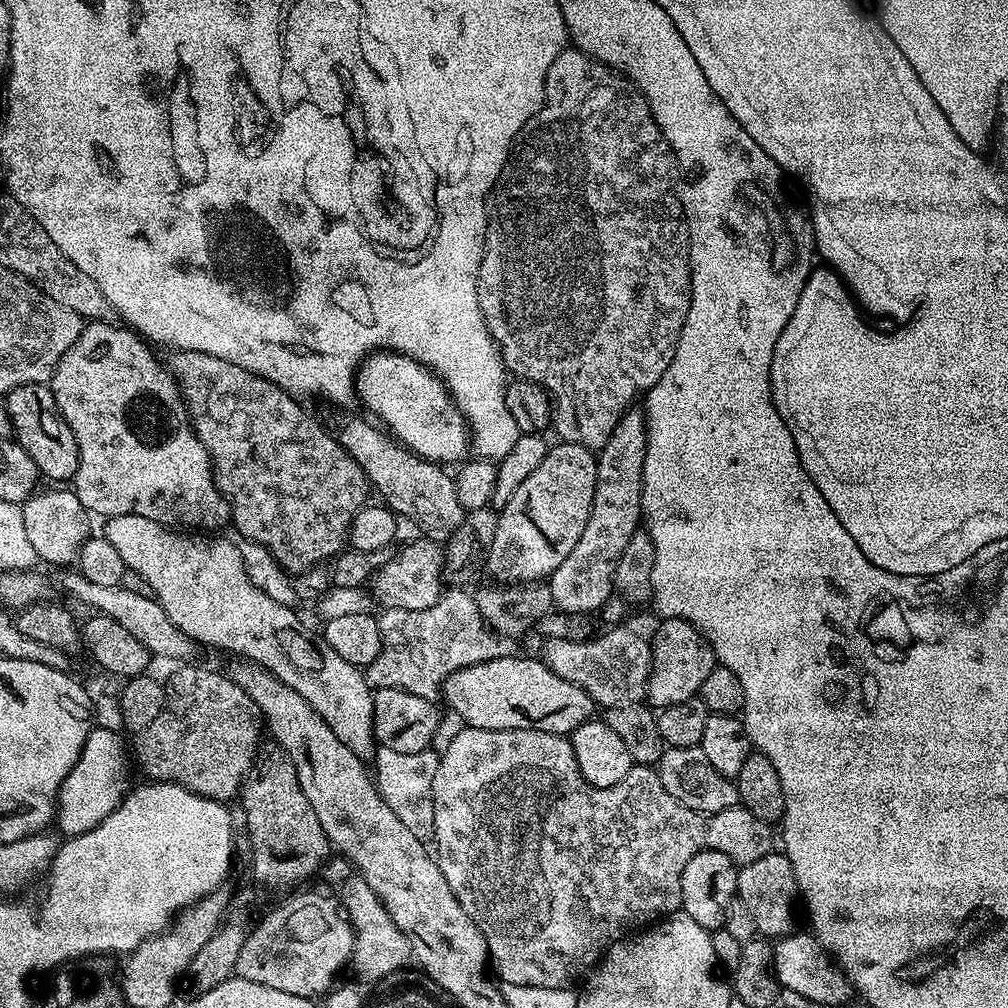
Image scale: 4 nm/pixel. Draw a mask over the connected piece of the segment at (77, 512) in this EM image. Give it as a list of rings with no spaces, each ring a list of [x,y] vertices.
[[[48,486],[45,492],[37,490],[22,505],[22,523],[26,526],[26,535],[30,538],[30,546],[34,546],[37,561],[43,562],[45,560],[48,564],[75,565],[78,554],[90,535],[88,520],[90,520],[90,514],[82,506],[80,499],[76,497],[75,491],[68,486]]]

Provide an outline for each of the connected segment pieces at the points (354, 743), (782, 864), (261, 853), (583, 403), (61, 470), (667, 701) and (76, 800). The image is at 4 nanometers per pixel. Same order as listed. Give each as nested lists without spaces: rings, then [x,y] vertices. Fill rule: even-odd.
[[[114,515],[103,524],[102,534],[117,548],[129,571],[142,575],[149,582],[153,595],[168,618],[184,634],[201,645],[204,643],[232,652],[231,655],[267,669],[286,686],[296,690],[330,726],[340,742],[359,758],[364,760],[375,753],[373,691],[365,673],[357,665],[347,662],[346,658],[339,657],[322,636],[312,636],[291,605],[274,601],[250,582],[235,541],[210,539],[206,534],[190,535],[138,515]]]
[[[767,852],[758,858],[758,862],[743,865],[736,873],[736,894],[742,902],[746,902],[761,937],[779,938],[791,936],[797,931],[796,904],[798,908],[800,888],[794,878],[794,866],[790,866],[783,852]]]
[[[264,742],[259,745],[252,768],[245,774],[240,786],[239,800],[244,807],[244,820],[248,823],[248,840],[252,843],[252,876],[257,885],[292,888],[299,880],[308,880],[315,872],[317,875],[321,871],[330,856],[330,843],[299,786],[294,762],[279,744]]]
[[[575,46],[564,48],[562,54],[558,54],[558,58],[554,58],[554,62],[550,62],[550,70],[546,70],[544,104],[538,110],[538,114],[534,114],[534,118],[530,118],[530,122],[526,122],[526,126],[522,126],[520,135],[517,136],[516,142],[512,146],[512,155],[509,156],[508,163],[505,164],[500,176],[496,179],[496,187],[491,193],[490,207],[487,209],[488,233],[484,239],[484,257],[478,274],[478,302],[488,332],[492,335],[493,342],[496,343],[496,348],[500,352],[505,369],[511,375],[513,372],[513,377],[540,384],[551,397],[551,427],[556,428],[557,434],[560,435],[557,437],[565,444],[581,444],[593,450],[606,446],[606,438],[610,438],[614,426],[618,426],[618,418],[622,418],[622,414],[637,403],[636,396],[643,397],[648,389],[656,385],[658,378],[662,378],[662,374],[666,374],[666,366],[670,366],[670,362],[674,358],[682,334],[682,326],[686,322],[686,314],[690,310],[690,302],[692,301],[692,267],[690,266],[690,254],[688,253],[688,223],[684,217],[684,201],[678,195],[678,188],[676,192],[676,172],[678,173],[676,155],[672,153],[672,145],[666,142],[661,121],[650,110],[649,101],[649,97],[640,93],[640,89],[634,87],[627,75],[600,63],[600,61],[588,55],[587,52],[582,52]]]
[[[47,383],[23,384],[7,393],[7,398],[12,436],[16,443],[22,446],[22,450],[26,450],[26,454],[30,454],[30,458],[34,458],[34,466],[38,466],[41,477],[48,482],[71,481],[78,470],[78,442],[74,438],[74,430],[70,430],[66,418],[62,418],[62,414],[58,410],[58,402],[54,402],[51,387]]]
[[[670,616],[659,622],[660,629],[650,636],[652,669],[646,697],[647,703],[656,710],[678,706],[678,702],[686,702],[691,696],[697,695],[710,670],[718,666],[718,658],[708,645],[708,639],[687,618]]]
[[[93,727],[89,732],[78,762],[74,762],[58,793],[58,824],[60,820],[61,828],[59,831],[65,837],[81,836],[94,830],[94,826],[98,826],[107,816],[114,814],[114,810],[128,795],[130,744],[122,737],[120,732],[97,727]]]

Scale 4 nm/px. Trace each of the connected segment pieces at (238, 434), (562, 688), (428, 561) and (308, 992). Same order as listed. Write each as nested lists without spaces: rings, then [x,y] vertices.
[[[172,350],[167,353],[166,367],[172,373],[180,388],[180,395],[184,398],[184,406],[188,410],[188,418],[192,421],[192,428],[196,431],[196,437],[202,442],[202,446],[207,450],[208,457],[212,460],[212,477],[216,479],[216,489],[221,492],[228,501],[230,509],[230,520],[241,533],[245,540],[258,542],[264,549],[276,559],[281,568],[289,574],[307,574],[325,560],[331,561],[345,547],[348,539],[348,527],[352,525],[352,519],[359,514],[360,509],[369,503],[370,485],[368,476],[362,470],[359,462],[351,456],[341,445],[339,440],[331,431],[327,432],[302,405],[299,404],[295,395],[289,394],[283,388],[272,384],[264,376],[254,374],[234,362],[226,362],[222,358],[214,358],[214,354],[202,354],[194,350]]]
[[[499,656],[490,662],[482,662],[474,666],[466,666],[444,680],[442,689],[443,703],[448,703],[456,711],[456,716],[467,727],[482,730],[542,730],[546,734],[568,736],[578,726],[593,719],[594,705],[590,694],[582,690],[582,686],[574,686],[574,682],[566,682],[566,678],[558,678],[554,670],[550,670],[543,659],[532,656]]]
[[[427,538],[412,540],[400,553],[389,555],[387,562],[370,581],[370,591],[384,608],[426,610],[440,601],[446,591],[445,553],[437,541]]]
[[[304,892],[290,897],[261,920],[259,917],[246,938],[246,946],[242,946],[242,954],[238,954],[235,975],[298,998],[327,996],[337,983],[336,975],[349,967],[356,941],[352,921],[333,897],[332,900],[320,892]]]

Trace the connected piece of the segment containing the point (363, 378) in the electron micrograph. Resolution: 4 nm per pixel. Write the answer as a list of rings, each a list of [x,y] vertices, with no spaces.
[[[387,350],[365,356],[356,370],[354,392],[358,400],[373,412],[371,415],[415,456],[449,466],[469,455],[468,421],[460,413],[460,407],[452,399],[444,381],[431,368],[419,364],[414,358]]]

